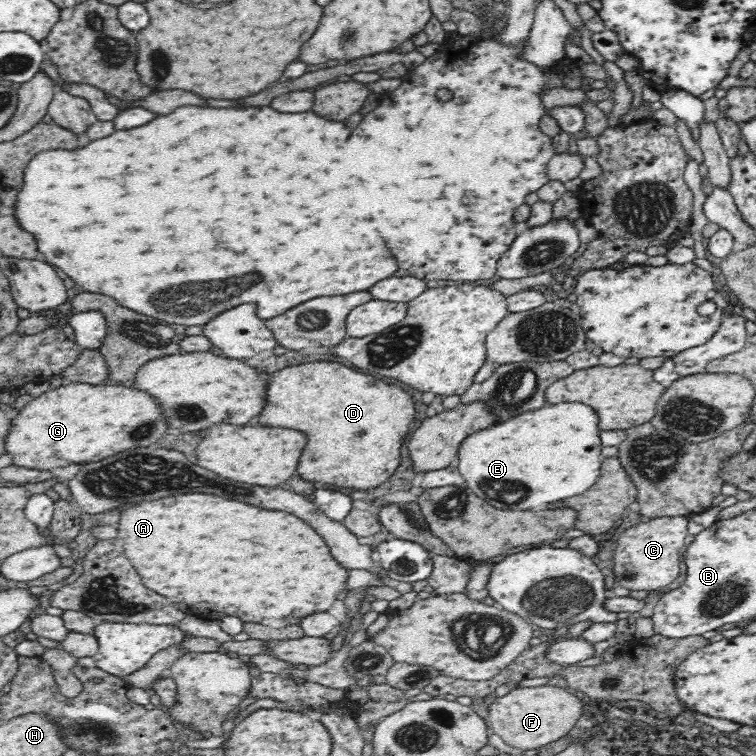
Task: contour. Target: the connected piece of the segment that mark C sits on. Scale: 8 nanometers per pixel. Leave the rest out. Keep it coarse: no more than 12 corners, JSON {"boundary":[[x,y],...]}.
{"boundary":[[684,517],[643,519],[617,540],[615,585],[652,592],[678,578]]}

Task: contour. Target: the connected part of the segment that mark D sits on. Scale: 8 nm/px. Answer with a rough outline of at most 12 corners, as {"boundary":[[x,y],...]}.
{"boundary":[[342,363],[286,367],[258,424],[308,440],[302,480],[353,490],[399,466],[410,394]]}

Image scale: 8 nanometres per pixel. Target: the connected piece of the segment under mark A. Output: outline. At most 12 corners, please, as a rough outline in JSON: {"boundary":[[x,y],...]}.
{"boundary":[[210,494],[119,512],[141,583],[281,629],[348,570],[292,514]]}

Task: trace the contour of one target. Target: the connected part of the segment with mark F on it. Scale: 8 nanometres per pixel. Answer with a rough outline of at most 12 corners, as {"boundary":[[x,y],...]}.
{"boundary":[[562,686],[497,697],[486,723],[528,750],[564,738],[584,703]]}

